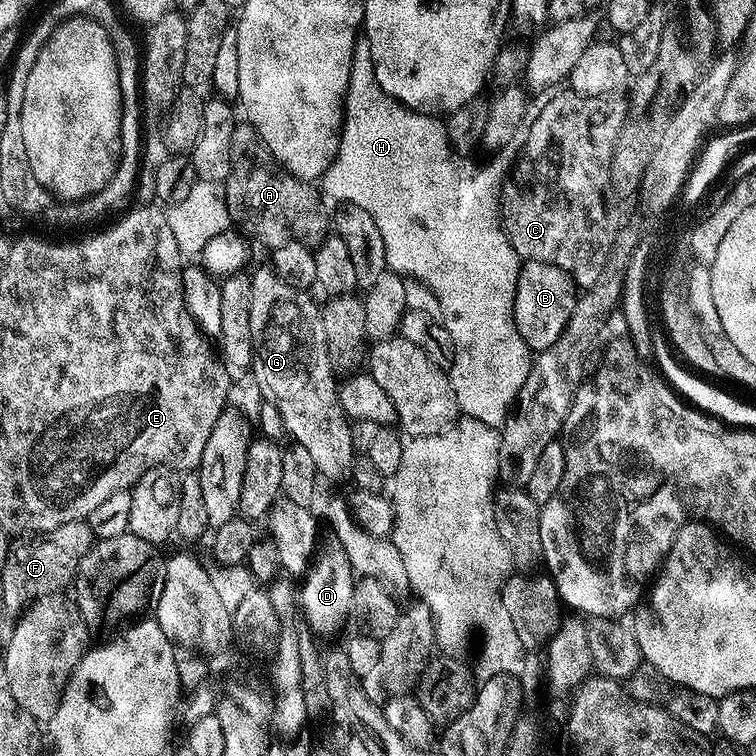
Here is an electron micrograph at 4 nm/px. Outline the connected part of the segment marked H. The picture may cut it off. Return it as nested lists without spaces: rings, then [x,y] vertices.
[[[358,50],[353,54],[350,82],[344,95],[344,128],[340,131],[340,145],[336,160],[324,171],[322,177],[323,195],[329,201],[331,201],[330,199],[344,200],[340,202],[353,208],[366,210],[366,214],[370,214],[370,218],[374,218],[378,231],[382,234],[382,246],[386,246],[388,268],[400,276],[424,284],[438,298],[444,311],[444,329],[450,334],[454,345],[450,379],[457,409],[465,416],[500,430],[510,409],[516,403],[526,376],[530,374],[534,354],[526,346],[522,334],[518,334],[514,322],[514,294],[518,286],[518,274],[522,261],[520,255],[510,246],[508,235],[504,233],[504,226],[500,222],[502,171],[500,172],[500,168],[496,164],[475,164],[474,161],[468,159],[472,158],[461,158],[456,149],[453,148],[452,143],[448,141],[448,130],[443,119],[428,116],[424,112],[414,112],[404,104],[399,104],[398,101],[387,96],[382,90],[382,86],[378,86],[378,78],[374,74],[374,66],[372,65],[372,55],[366,50]]]

